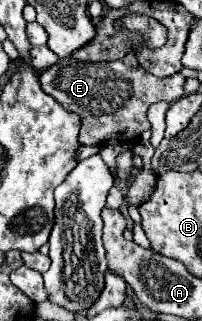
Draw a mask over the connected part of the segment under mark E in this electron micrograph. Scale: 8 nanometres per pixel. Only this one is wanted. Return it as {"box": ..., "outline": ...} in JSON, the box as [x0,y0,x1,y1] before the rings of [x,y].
{"box":[40,54,186,144],"outline":[[[134,54],[116,62],[80,62],[76,58],[64,58],[54,66],[40,72],[40,84],[46,94],[52,94],[66,110],[80,114],[82,126],[78,142],[84,144],[102,144],[108,140],[130,142],[140,138],[148,130],[146,112],[154,102],[176,102],[184,96],[186,78],[178,72],[166,80],[156,78],[136,62]]]}

